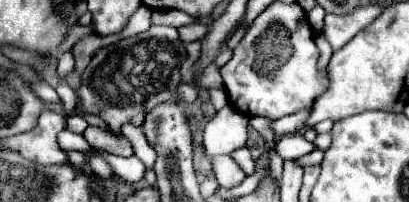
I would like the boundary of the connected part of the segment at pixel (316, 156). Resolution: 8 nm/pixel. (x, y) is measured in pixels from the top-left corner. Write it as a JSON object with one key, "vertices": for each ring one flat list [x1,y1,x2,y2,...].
{"vertices":[[313,150,311,154,301,156,297,162,299,162,301,166,305,166,305,164,307,164,307,166,319,166,319,164,323,162,323,154,325,154,323,150]]}

